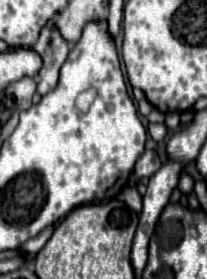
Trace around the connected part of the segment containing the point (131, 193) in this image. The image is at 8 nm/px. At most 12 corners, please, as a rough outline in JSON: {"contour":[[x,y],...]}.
{"contour":[[126,186],[118,196],[134,212],[142,210],[136,186]]}

